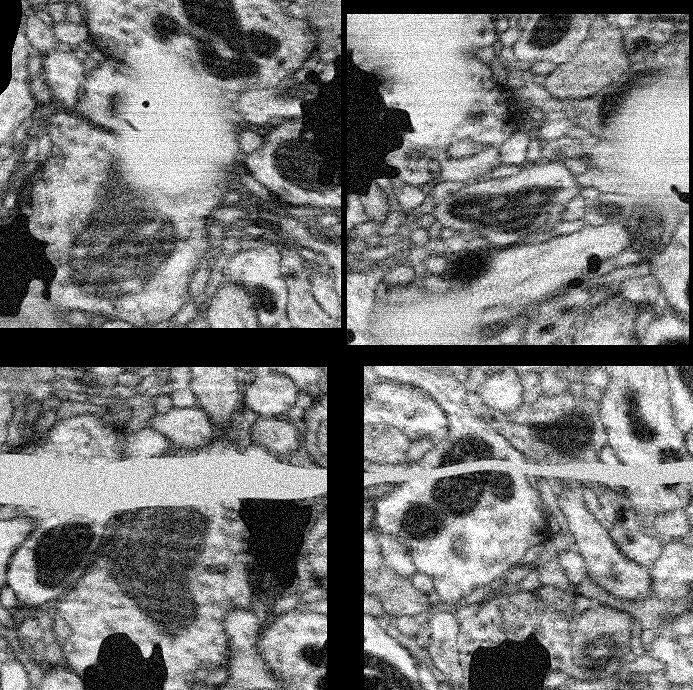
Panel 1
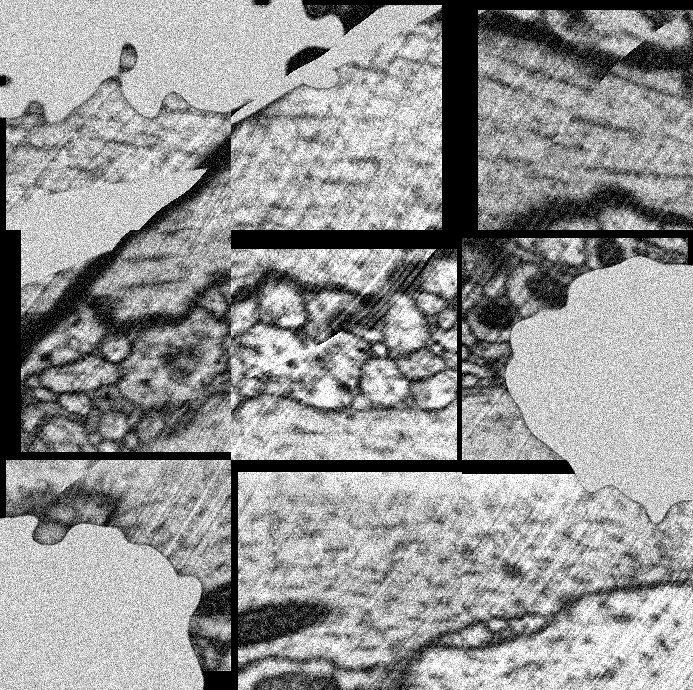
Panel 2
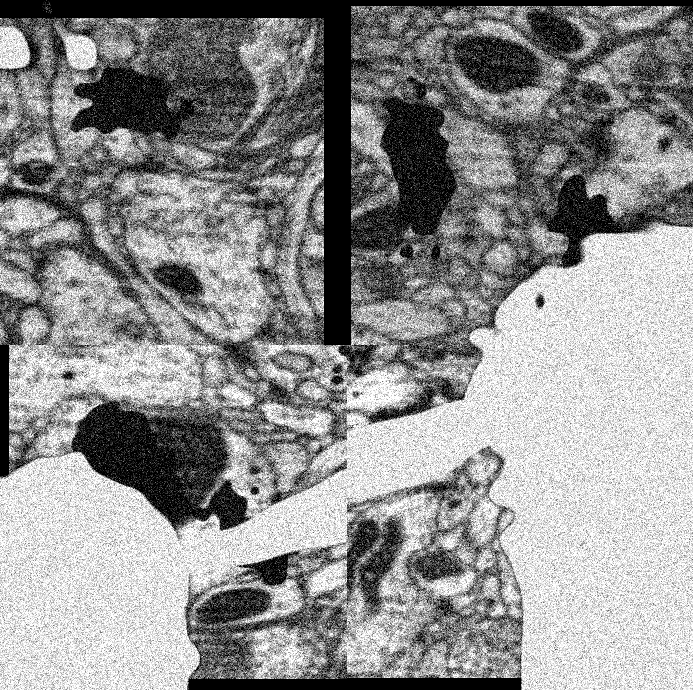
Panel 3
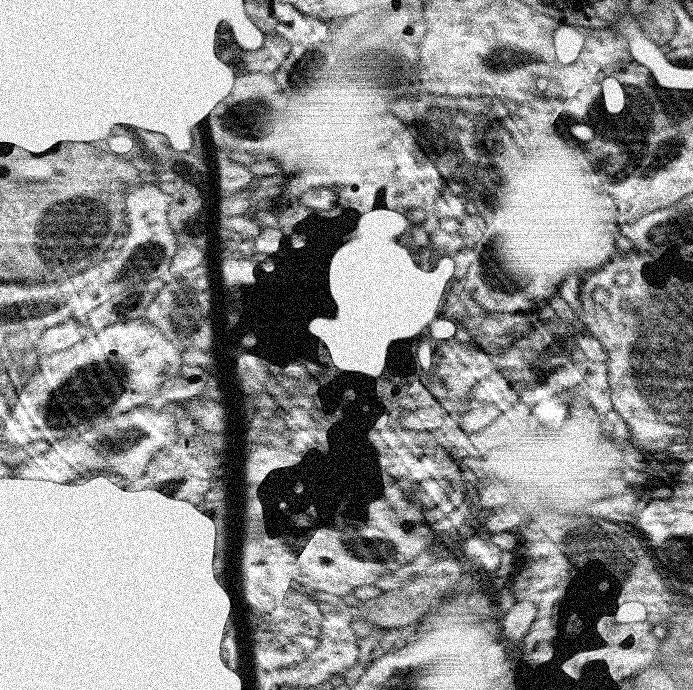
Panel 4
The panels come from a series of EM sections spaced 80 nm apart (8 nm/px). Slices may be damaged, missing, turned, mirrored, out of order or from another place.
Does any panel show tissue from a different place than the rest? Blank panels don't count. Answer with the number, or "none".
2

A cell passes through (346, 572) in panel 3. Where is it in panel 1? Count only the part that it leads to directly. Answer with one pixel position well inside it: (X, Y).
(63, 74)

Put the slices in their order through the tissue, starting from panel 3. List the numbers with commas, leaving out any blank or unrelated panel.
3, 4, 1

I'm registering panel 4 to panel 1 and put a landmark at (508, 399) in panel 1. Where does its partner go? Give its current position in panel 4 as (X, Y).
(253, 466)

